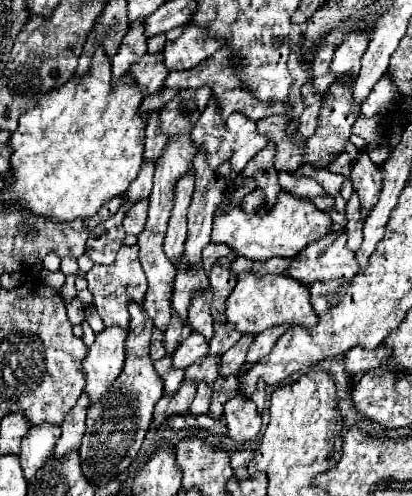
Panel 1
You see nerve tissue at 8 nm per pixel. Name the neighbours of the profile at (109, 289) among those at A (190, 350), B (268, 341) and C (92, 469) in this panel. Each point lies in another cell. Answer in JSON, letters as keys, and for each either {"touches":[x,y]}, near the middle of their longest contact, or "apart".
{"A":"apart","B":"apart","C":{"touches":[129,312]}}

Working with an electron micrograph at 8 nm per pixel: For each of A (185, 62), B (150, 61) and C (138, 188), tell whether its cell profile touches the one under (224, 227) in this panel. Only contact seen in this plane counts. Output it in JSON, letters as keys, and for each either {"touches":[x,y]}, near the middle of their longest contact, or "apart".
{"A":"apart","B":"apart","C":"apart"}

